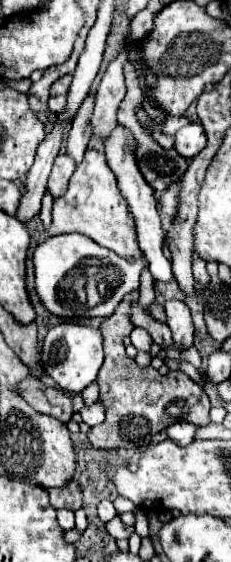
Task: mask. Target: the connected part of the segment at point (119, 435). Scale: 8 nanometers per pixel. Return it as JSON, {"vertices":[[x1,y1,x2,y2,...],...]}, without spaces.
{"vertices":[[129,298,121,300,117,310,99,326,103,334,105,362,99,370,99,398,107,408,105,422,91,428,89,440,97,450,143,450,153,436,175,422,191,422,195,426,211,424,209,398,199,384,167,384,155,368,137,368,135,360,125,354,123,338,131,334]]}

